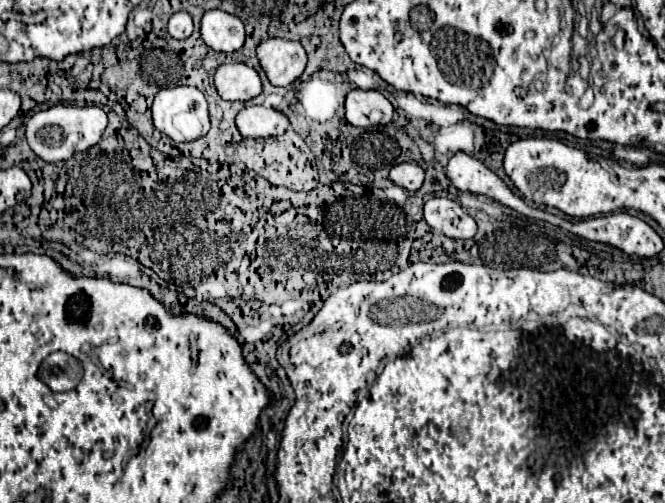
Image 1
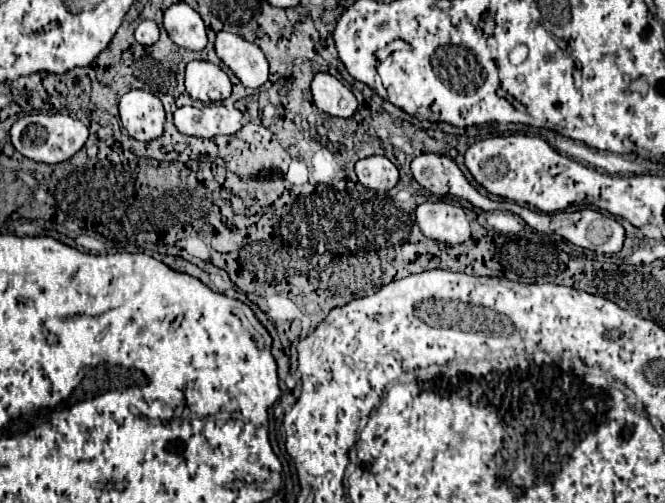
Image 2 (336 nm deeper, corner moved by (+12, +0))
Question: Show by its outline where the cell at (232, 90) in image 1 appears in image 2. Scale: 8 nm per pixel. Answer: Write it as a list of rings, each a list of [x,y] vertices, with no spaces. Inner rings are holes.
[[[194,60],[186,66],[186,92],[194,100],[210,104],[226,100],[232,94],[232,82],[220,66]]]

